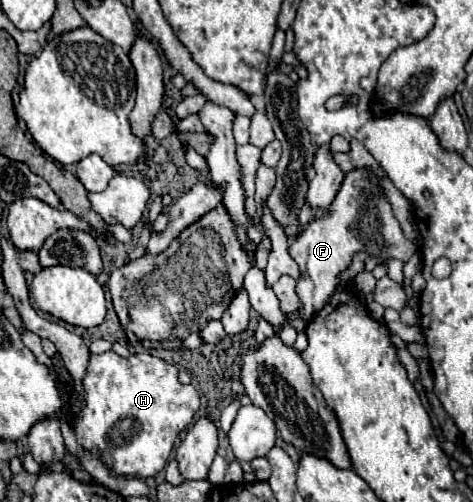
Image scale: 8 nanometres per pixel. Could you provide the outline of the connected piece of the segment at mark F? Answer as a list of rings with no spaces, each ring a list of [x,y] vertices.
[[[351,169],[345,173],[345,179],[335,195],[331,207],[321,211],[315,221],[309,223],[305,233],[291,243],[289,255],[301,265],[301,279],[297,281],[297,295],[301,297],[301,315],[311,321],[317,311],[323,309],[325,303],[341,289],[341,275],[351,267],[355,253],[365,251],[369,257],[377,257],[379,263],[387,263],[389,259],[407,261],[415,253],[415,245],[403,237],[399,221],[393,217],[391,203],[383,195],[381,181],[369,169]]]

